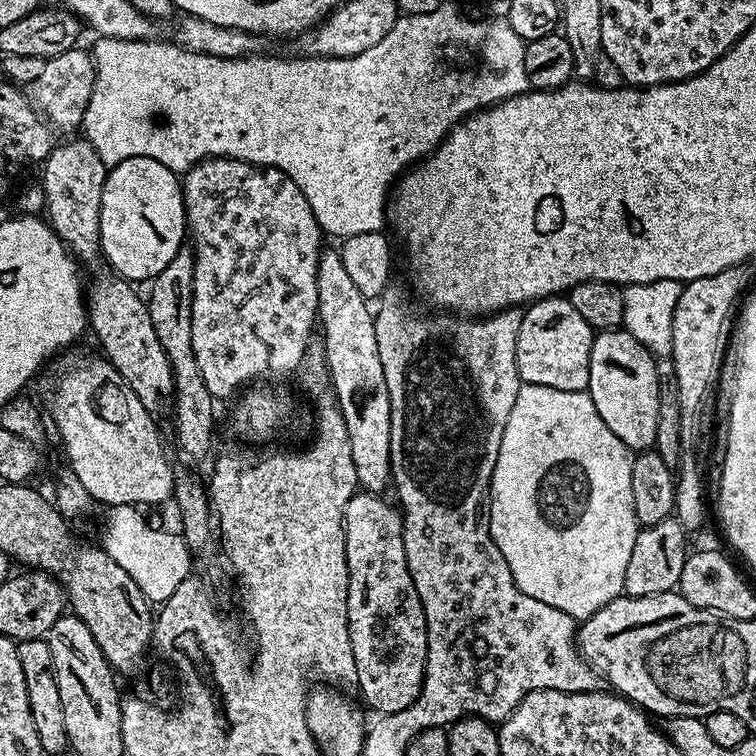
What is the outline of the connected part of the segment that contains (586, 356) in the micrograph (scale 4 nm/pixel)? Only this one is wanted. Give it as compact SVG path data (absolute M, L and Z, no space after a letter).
M547 296L524 308L522 326L518 326L516 361L521 381L550 386L554 390L583 392L590 382L590 350L594 329L581 318L563 296Z

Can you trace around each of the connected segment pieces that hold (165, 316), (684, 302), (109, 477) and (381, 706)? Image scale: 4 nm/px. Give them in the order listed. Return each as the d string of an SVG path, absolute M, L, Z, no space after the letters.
M181 246L166 262L166 270L162 270L151 281L152 293L147 293L146 303L150 322L154 322L154 331L158 334L158 342L162 342L162 348L170 358L170 366L174 374L176 390L174 393L174 412L176 408L176 438L180 442L180 452L184 455L185 465L196 466L200 464L212 452L212 435L216 432L216 408L214 398L210 390L206 390L206 382L202 382L202 370L198 370L198 361L194 358L194 338L192 337L192 319L194 318L194 262L196 255L191 247Z
M748 262L735 264L734 267L722 270L718 274L687 281L678 298L678 306L674 306L674 342L670 359L674 362L674 374L678 378L678 402L682 406L680 462L676 476L674 515L676 521L689 534L695 534L703 526L704 519L708 516L708 508L710 512L702 464L701 461L700 464L696 461L696 443L704 432L703 412L713 403L720 368L723 365L724 356L730 349L728 331L731 328L733 331L738 305L745 293L749 291L747 290L748 283L752 280L750 265L751 263Z
M68 350L59 357L60 369L56 372L56 385L52 388L52 397L48 400L48 408L52 411L52 420L56 423L56 428L60 431L60 440L64 443L64 452L68 455L67 467L78 478L78 482L87 490L89 497L93 501L101 500L104 506L113 504L134 504L137 506L145 506L144 504L160 504L163 500L171 501L174 496L176 487L176 472L172 464L168 461L168 452L164 449L164 440L160 437L160 432L156 429L153 413L146 410L146 406L142 406L142 402L138 402L138 394L134 394L134 390L130 390L130 386L126 386L126 382L122 378L122 374L118 374L116 367L112 365L103 355L87 356L84 352L76 352L77 350Z
M357 491L350 498L350 502L344 508L344 541L346 542L346 562L348 563L348 629L350 630L350 646L354 650L354 666L358 666L358 692L364 695L363 703L376 711L376 714L397 712L406 710L410 702L420 697L424 671L426 670L426 614L422 610L422 598L418 598L418 590L414 590L414 578L410 578L410 570L406 562L406 550L404 549L404 518L401 509L395 503L387 504L383 495L375 492Z

